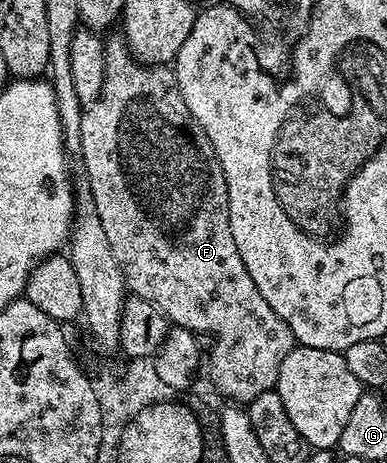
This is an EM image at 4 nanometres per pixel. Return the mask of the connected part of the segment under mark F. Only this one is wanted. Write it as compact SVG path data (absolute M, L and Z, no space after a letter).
M120 35L109 36L104 50L106 79L102 95L82 115L79 160L84 161L83 172L90 179L94 207L98 207L102 231L106 231L114 259L118 259L127 292L154 303L173 326L191 329L196 335L209 333L216 340L212 354L207 354L206 369L208 365L212 385L228 397L224 399L232 403L258 399L258 395L275 389L278 371L282 371L286 355L297 348L298 342L290 327L278 319L274 307L262 299L262 291L254 287L254 279L250 279L250 271L246 271L246 263L238 255L230 231L226 175L222 175L218 155L214 155L206 131L202 131L194 115L190 115L186 99L182 99L175 68L143 65L132 56L127 41Z

